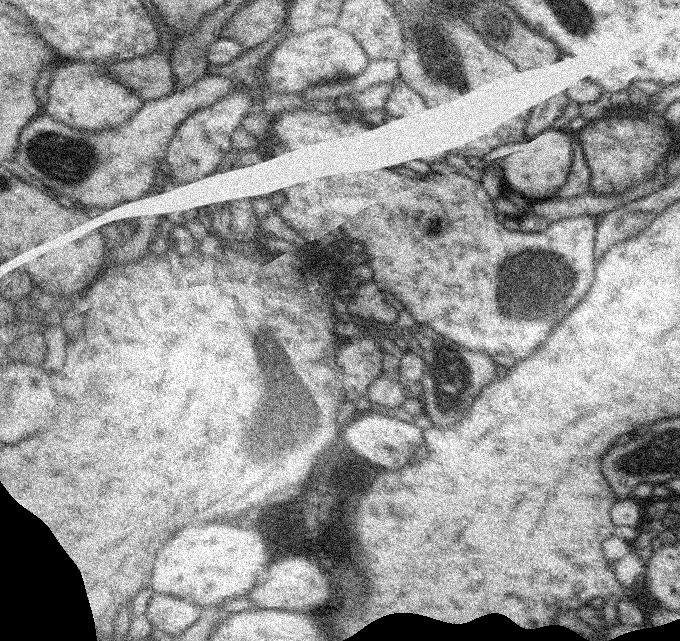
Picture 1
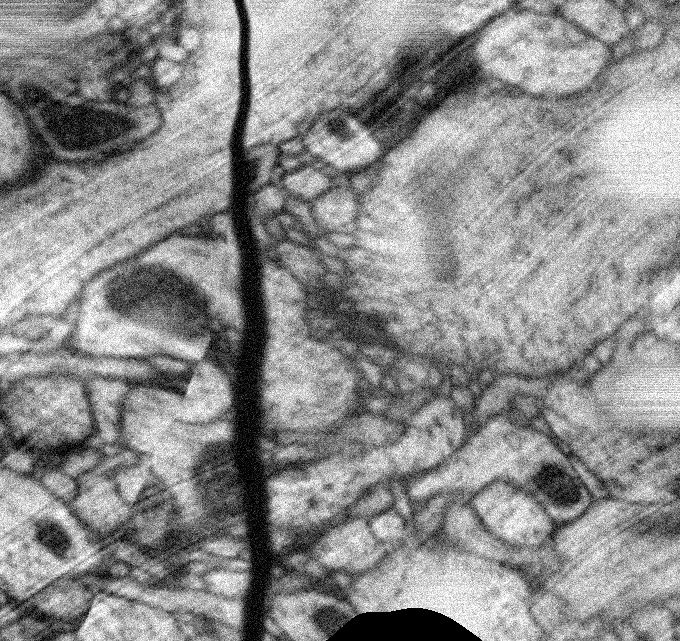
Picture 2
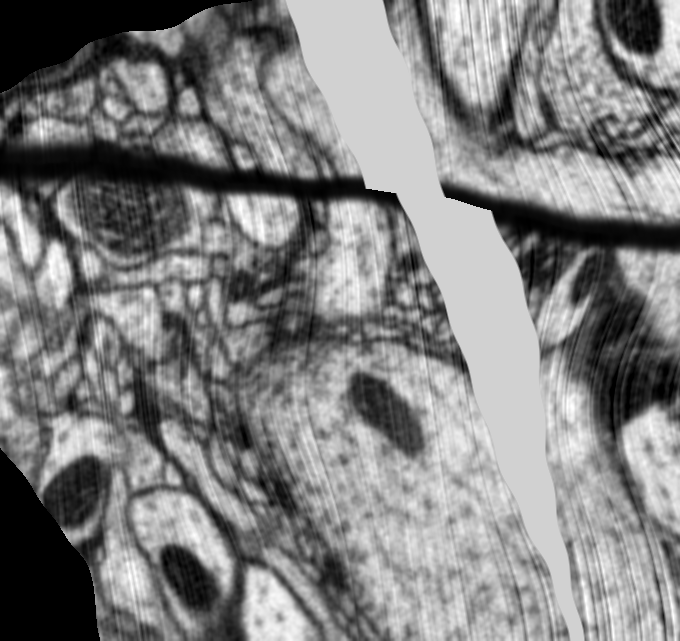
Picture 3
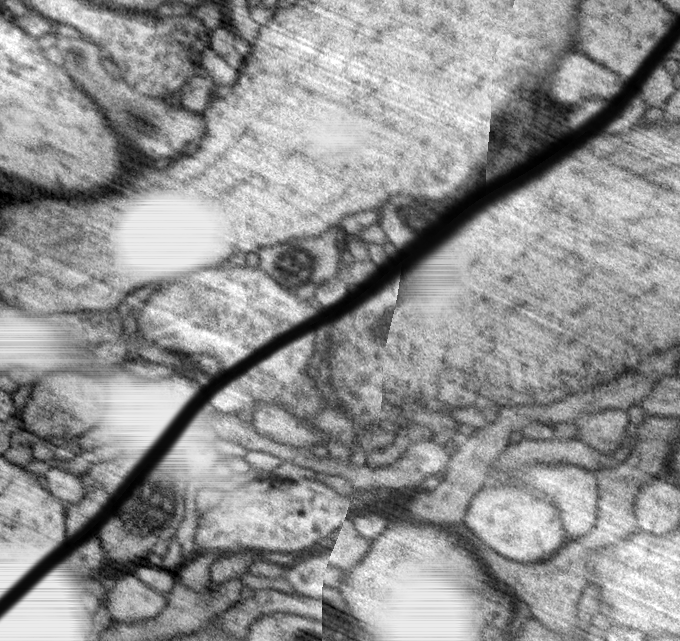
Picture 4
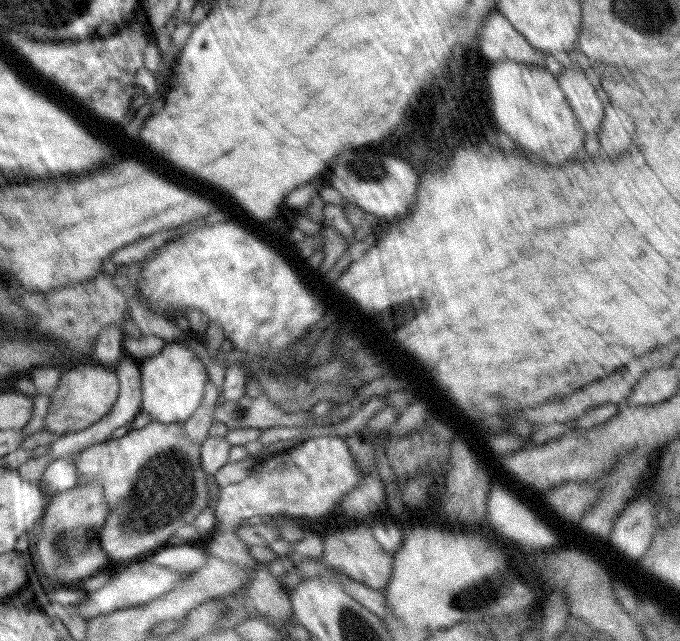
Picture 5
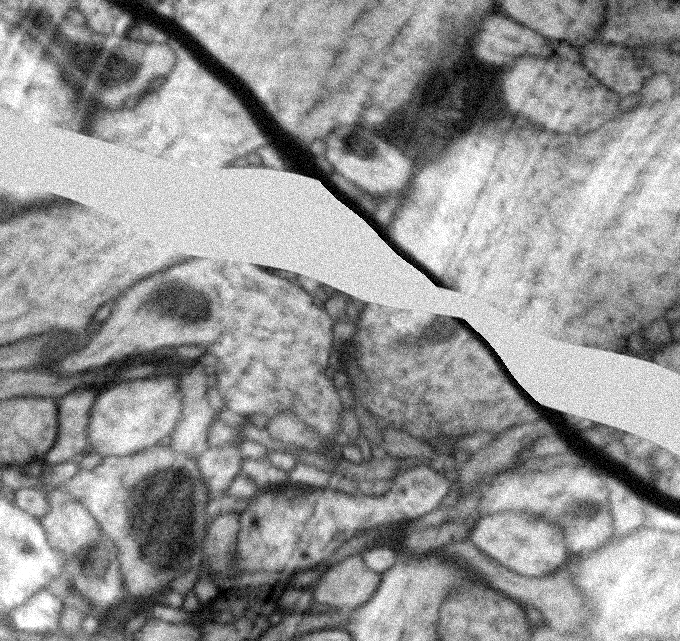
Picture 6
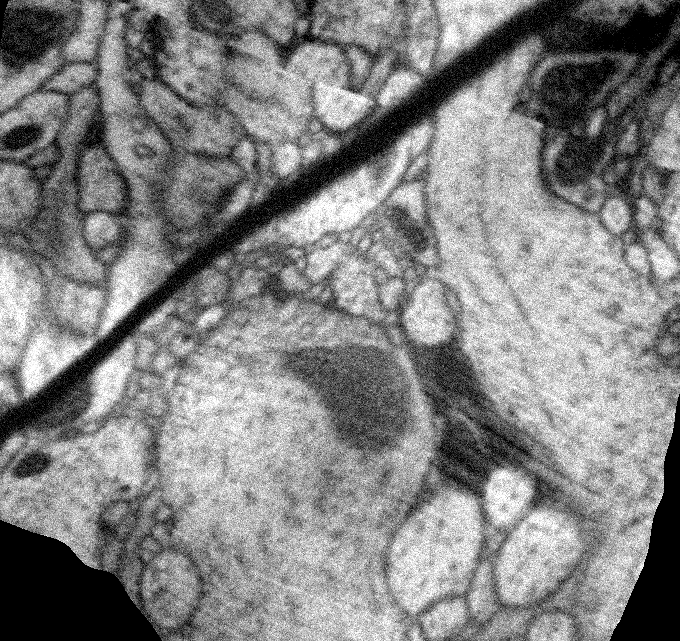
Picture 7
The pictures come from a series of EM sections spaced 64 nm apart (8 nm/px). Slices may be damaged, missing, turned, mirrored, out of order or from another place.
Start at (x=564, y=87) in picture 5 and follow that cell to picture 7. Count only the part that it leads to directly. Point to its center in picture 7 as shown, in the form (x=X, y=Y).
(x=443, y=621)

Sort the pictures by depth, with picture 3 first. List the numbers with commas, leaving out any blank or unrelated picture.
3, 5, 4, 6, 2, 1, 7

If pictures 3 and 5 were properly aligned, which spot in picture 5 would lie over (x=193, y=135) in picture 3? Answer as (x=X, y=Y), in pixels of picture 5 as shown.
(x=71, y=394)

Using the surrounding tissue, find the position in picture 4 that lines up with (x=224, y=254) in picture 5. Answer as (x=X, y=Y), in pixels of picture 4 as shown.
(x=232, y=303)

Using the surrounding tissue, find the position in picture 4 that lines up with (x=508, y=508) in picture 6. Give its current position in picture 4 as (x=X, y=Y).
(x=503, y=489)

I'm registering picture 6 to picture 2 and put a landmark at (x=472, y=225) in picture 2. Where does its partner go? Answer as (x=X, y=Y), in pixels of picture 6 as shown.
(x=486, y=247)

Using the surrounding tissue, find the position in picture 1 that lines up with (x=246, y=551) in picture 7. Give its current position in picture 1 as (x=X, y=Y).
(x=107, y=440)

